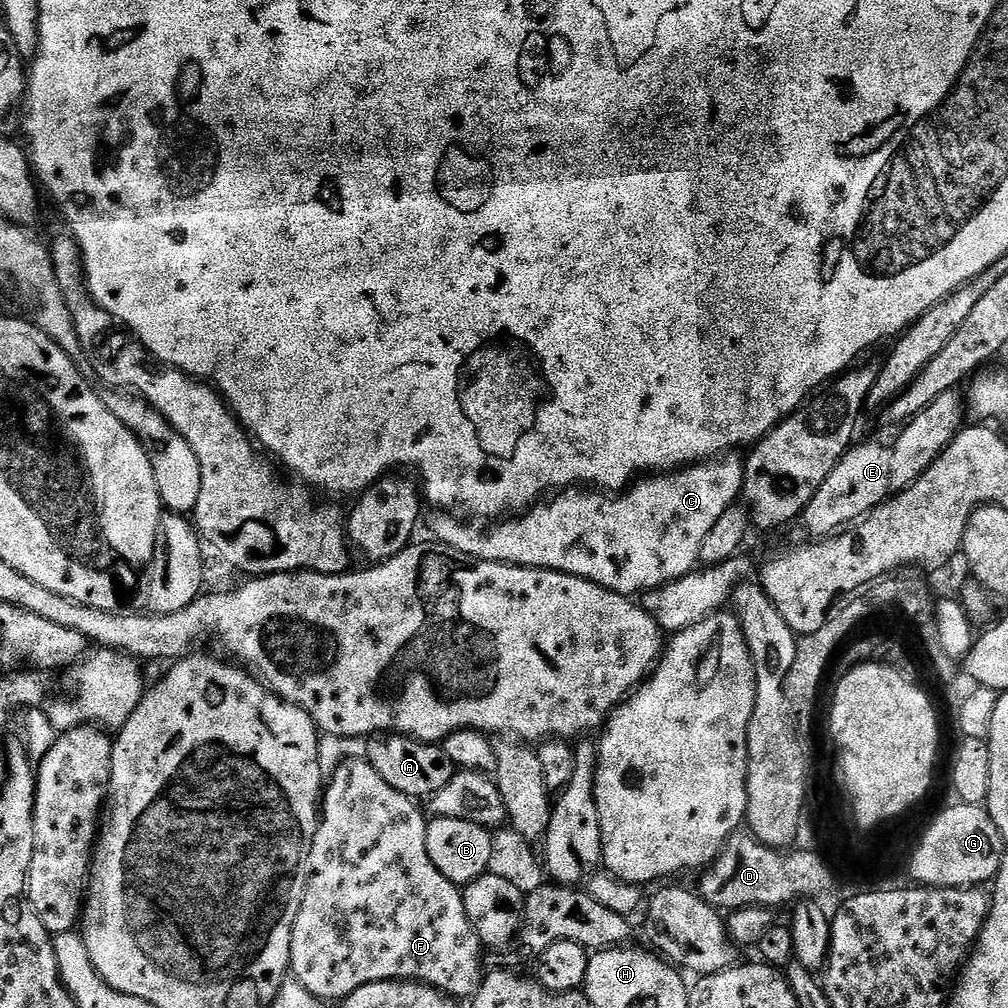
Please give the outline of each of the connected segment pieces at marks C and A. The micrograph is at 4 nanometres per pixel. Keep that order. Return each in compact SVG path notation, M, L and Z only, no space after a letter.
M721 454L699 464L648 474L619 494L573 486L533 504L515 518L504 518L491 526L477 526L465 522L451 511L436 510L428 520L428 528L439 543L474 560L517 564L523 568L549 568L632 598L674 582L700 564L700 551L702 542L706 542L706 534L710 534L710 530L714 530L714 522L718 522L718 518L722 518L722 514L726 514L726 510L741 499L744 490L744 460L736 456L739 455Z
M376 734L368 740L368 763L394 786L394 790L405 792L413 798L431 798L436 795L446 782L458 771L455 764L446 758L443 747L436 742L413 740L410 736L397 736L395 734Z

